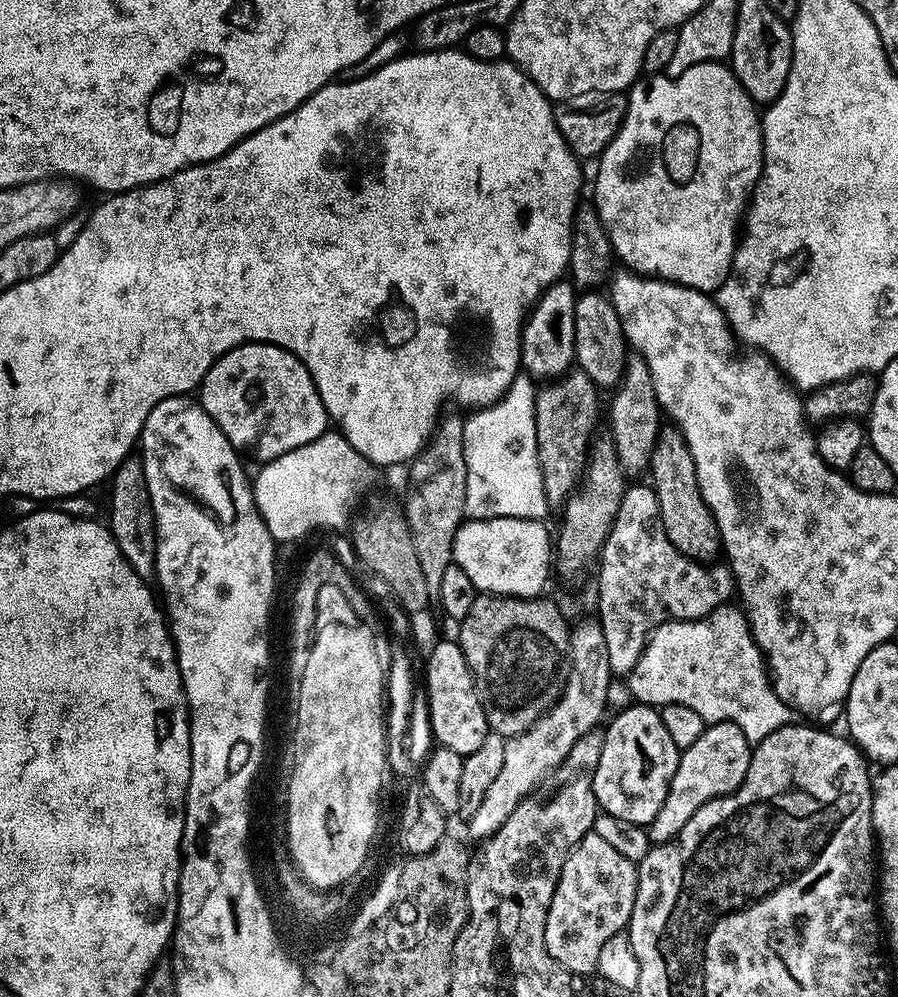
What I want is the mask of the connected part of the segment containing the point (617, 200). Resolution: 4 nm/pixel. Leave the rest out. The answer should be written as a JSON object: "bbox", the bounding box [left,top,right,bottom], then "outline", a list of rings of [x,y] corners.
{"bbox":[594,62,764,294],"outline":[[[724,62],[699,64],[690,66],[677,76],[667,74],[652,74],[641,78],[627,89],[628,109],[624,115],[622,126],[614,134],[612,141],[604,147],[598,157],[600,165],[596,168],[596,198],[594,205],[596,213],[602,218],[602,226],[612,243],[615,259],[620,260],[625,269],[641,276],[668,280],[672,284],[680,284],[683,288],[693,288],[705,294],[715,293],[723,286],[732,269],[732,259],[736,253],[738,243],[738,229],[742,224],[742,217],[746,212],[752,190],[755,188],[760,171],[764,165],[764,133],[762,131],[762,116],[758,111],[756,101],[741,86],[740,80],[732,72],[731,67]]]}

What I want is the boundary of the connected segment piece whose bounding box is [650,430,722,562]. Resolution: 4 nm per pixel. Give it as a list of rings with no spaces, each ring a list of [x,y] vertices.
[[[678,430],[671,431],[661,431],[656,439],[650,465],[650,487],[655,490],[658,498],[660,521],[666,530],[666,538],[670,538],[670,542],[674,542],[676,549],[684,556],[689,556],[691,560],[712,562],[722,552],[720,531],[702,498],[698,474],[694,470],[694,458],[686,446],[684,435]]]

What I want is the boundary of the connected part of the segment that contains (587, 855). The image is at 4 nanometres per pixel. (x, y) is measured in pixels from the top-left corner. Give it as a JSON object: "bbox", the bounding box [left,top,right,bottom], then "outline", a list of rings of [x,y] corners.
{"bbox":[546,832,637,977],"outline":[[[587,832],[570,850],[546,918],[546,950],[573,977],[591,977],[602,945],[625,931],[634,910],[637,865],[618,854],[597,832]]]}

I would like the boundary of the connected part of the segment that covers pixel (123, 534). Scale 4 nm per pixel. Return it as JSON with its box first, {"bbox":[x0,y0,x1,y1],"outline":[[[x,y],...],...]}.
{"bbox":[107,454,156,582],"outline":[[[136,454],[127,456],[112,473],[111,484],[107,523],[110,534],[116,539],[116,549],[122,550],[124,560],[130,562],[133,576],[140,576],[145,582],[151,581],[156,574],[156,519],[152,513],[150,490],[146,486],[143,459]]]}

